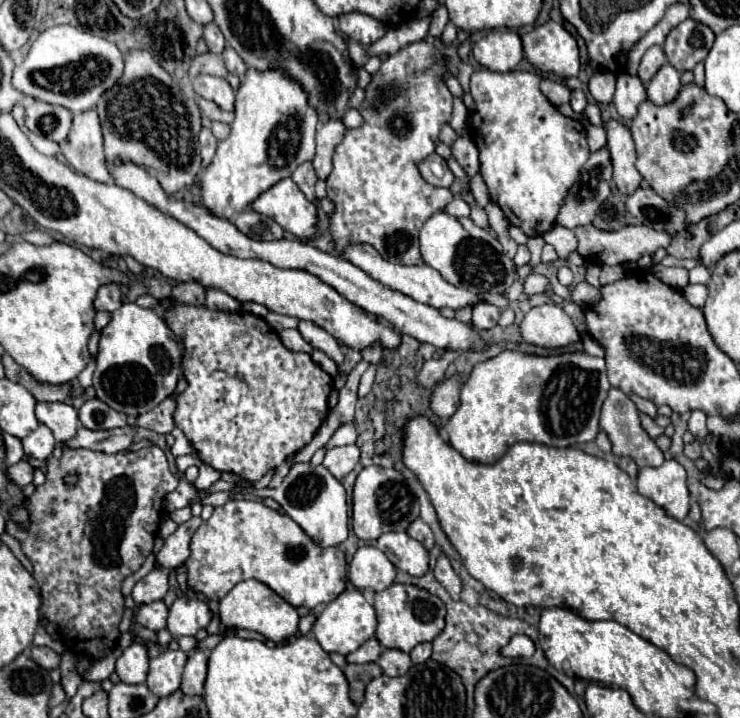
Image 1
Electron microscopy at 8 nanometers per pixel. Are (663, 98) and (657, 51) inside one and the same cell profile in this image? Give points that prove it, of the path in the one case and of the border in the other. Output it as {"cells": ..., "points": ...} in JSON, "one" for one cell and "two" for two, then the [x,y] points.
{"cells":"two","points":[[646,85],[651,81],[651,78],[653,78],[653,76],[657,73],[657,70],[661,68],[663,64],[667,63]]}

